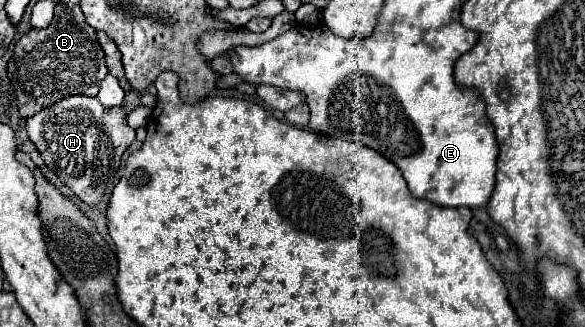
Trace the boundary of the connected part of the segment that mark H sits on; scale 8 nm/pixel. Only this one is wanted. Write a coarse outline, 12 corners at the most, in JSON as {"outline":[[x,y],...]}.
{"outline":[[74,95],[26,121],[48,167],[96,205],[136,139],[124,107]]}

